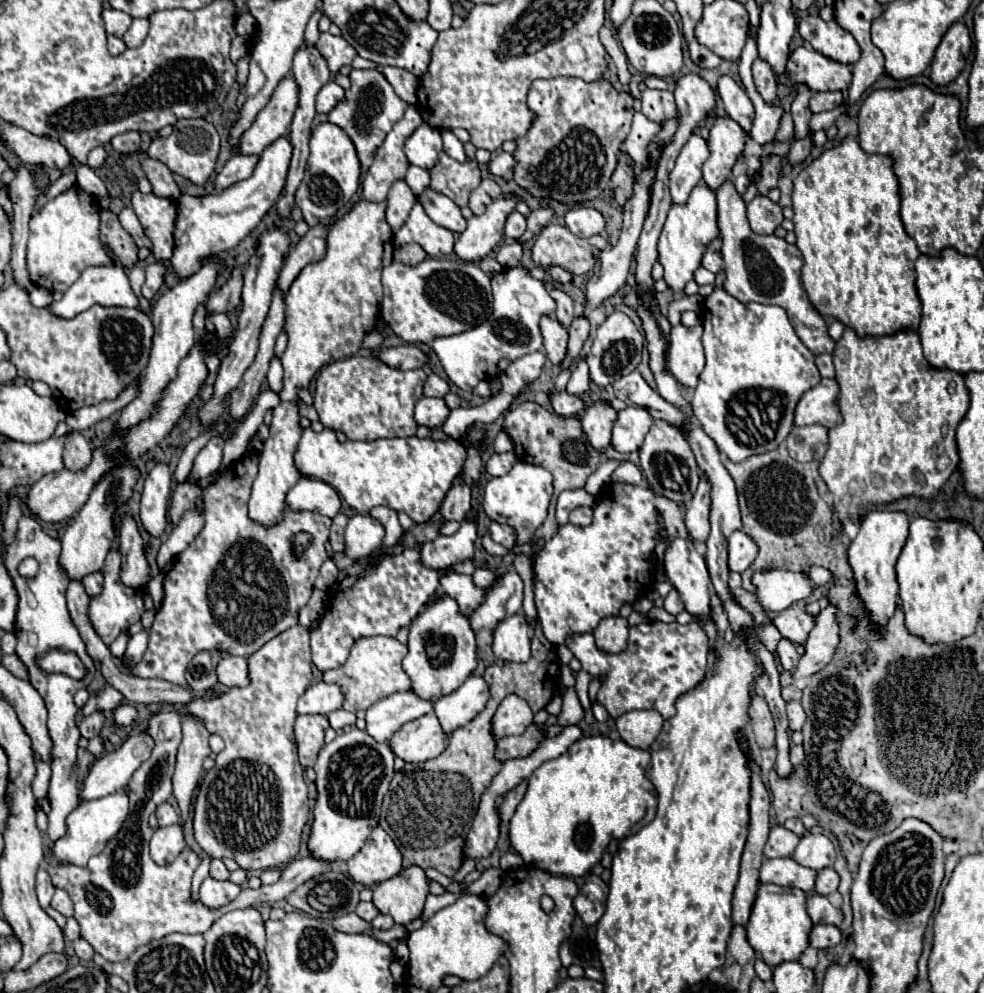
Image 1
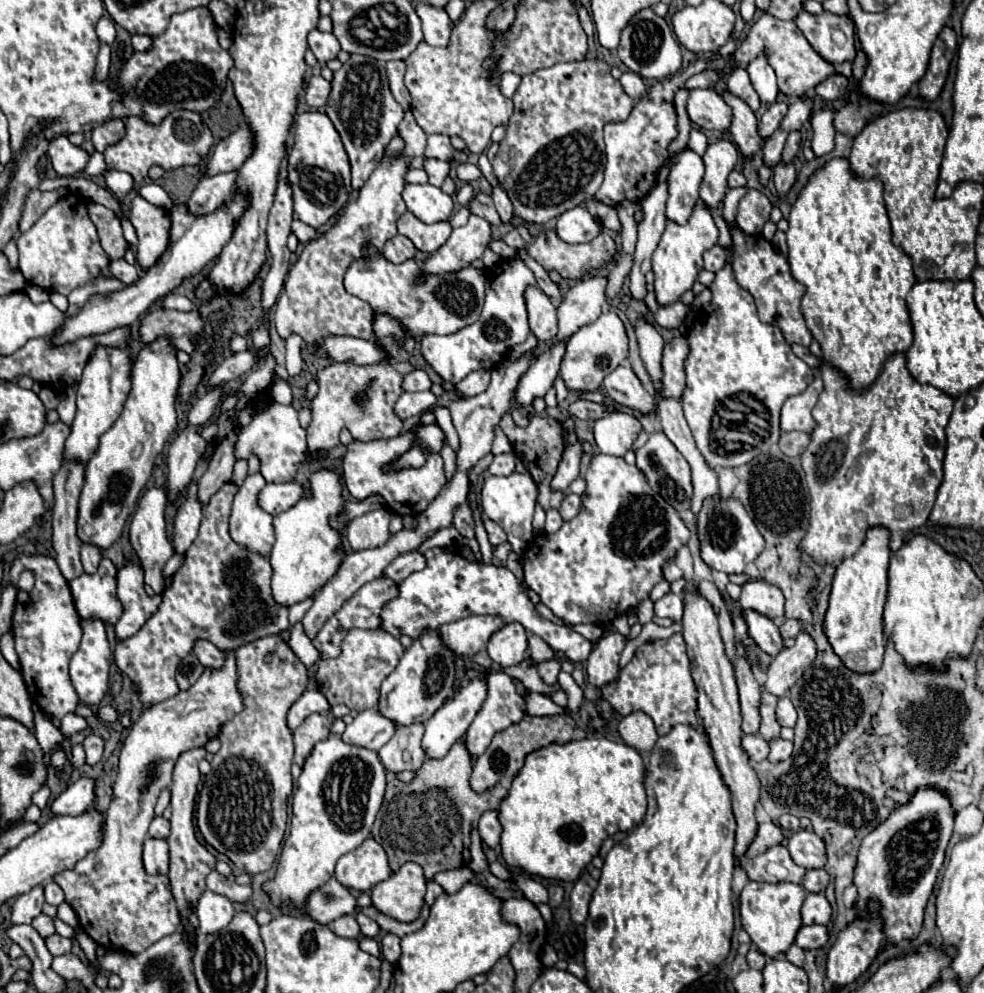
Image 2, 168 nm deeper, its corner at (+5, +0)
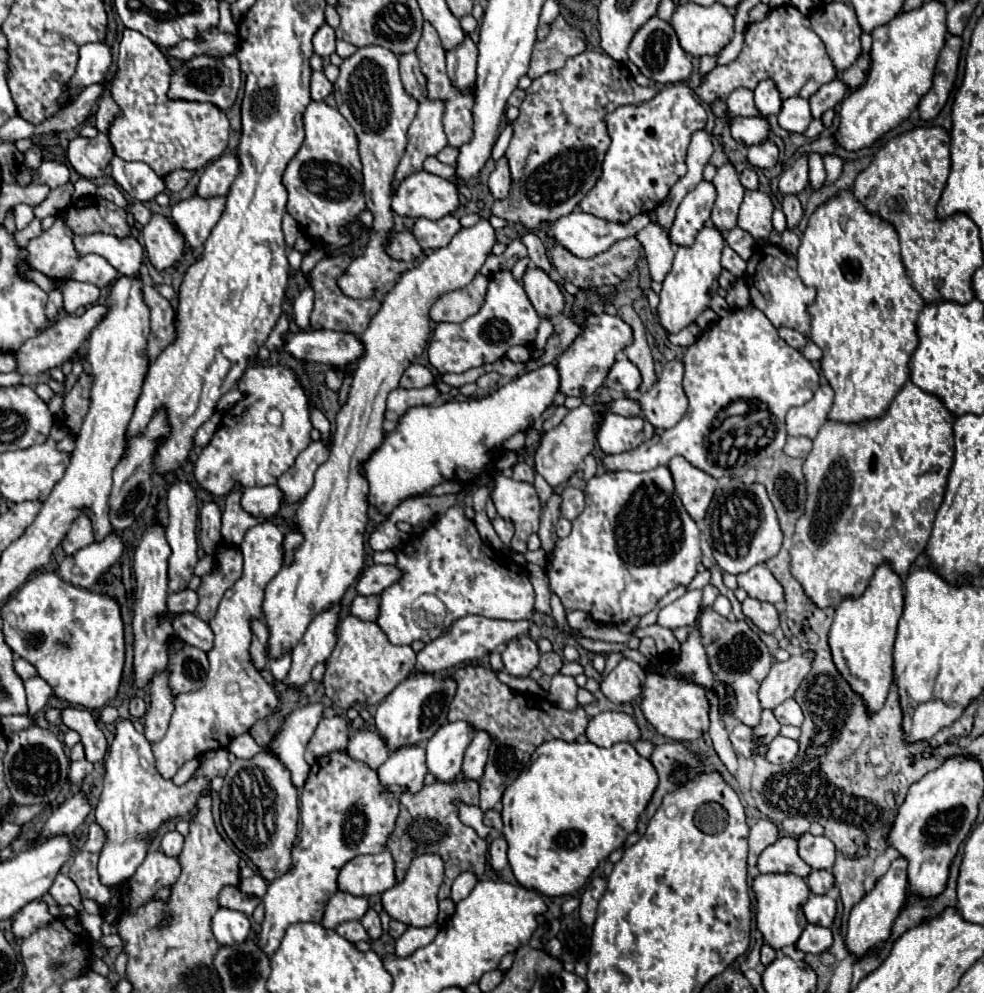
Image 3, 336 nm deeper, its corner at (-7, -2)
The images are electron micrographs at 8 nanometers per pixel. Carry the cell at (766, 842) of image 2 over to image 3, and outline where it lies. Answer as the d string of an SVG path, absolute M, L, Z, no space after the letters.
M758 819L750 827L750 851L748 851L748 865L756 865L758 855L778 841L778 827L768 819Z

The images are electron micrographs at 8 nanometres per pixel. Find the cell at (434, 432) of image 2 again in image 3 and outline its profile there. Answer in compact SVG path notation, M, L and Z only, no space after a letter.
M548 363L504 383L488 397L410 409L400 419L396 431L386 433L384 443L364 463L364 473L370 483L368 501L378 507L380 513L388 515L394 505L408 497L422 495L442 481L452 479L462 485L474 483L480 477L482 465L498 459L500 451L494 447L516 431L528 431L554 401L558 391L558 367L556 363Z

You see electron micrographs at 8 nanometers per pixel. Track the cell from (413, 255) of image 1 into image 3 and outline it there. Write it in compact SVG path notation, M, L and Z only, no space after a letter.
M402 231L392 235L388 243L388 253L398 261L414 261L422 255L422 249L410 231Z

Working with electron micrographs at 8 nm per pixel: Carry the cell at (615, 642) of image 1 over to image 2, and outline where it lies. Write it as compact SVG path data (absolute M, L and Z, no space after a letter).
M612 633L598 641L598 647L590 653L586 661L586 673L588 673L590 685L594 685L596 689L602 689L614 679L618 679L618 673L620 673L618 659L624 645L626 645L626 637L620 633Z

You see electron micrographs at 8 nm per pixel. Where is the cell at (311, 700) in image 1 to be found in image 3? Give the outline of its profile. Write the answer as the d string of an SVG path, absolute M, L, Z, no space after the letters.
M306 703L296 707L282 723L280 733L270 743L272 753L292 771L292 781L300 789L308 777L308 763L304 761L304 749L310 741L318 721L324 717L324 703Z

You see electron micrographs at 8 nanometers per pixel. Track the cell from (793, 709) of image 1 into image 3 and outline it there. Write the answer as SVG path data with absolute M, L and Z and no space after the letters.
M786 699L784 703L780 703L774 709L774 715L778 717L778 721L782 725L796 725L796 727L800 727L802 721L804 721L804 713L802 713L800 705L794 699Z

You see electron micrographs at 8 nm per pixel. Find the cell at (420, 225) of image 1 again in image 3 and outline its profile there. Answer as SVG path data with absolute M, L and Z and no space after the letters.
M446 215L438 221L430 221L430 219L420 217L412 225L412 233L418 239L418 243L422 245L422 249L446 247L460 229L462 227L454 215Z

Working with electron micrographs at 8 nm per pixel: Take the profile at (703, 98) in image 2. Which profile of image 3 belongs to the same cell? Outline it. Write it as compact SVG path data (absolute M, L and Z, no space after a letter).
M728 117L732 137L742 145L756 145L768 137L768 121L764 117Z

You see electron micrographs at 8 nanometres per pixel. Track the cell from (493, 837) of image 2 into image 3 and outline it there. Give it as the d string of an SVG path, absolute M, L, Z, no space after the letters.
M498 835L498 837L490 843L490 863L492 863L494 869L502 871L502 869L508 865L506 851L508 851L508 841L504 839L504 835Z

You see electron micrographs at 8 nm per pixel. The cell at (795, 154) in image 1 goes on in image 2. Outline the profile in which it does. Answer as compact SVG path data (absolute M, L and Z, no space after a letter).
M776 165L774 167L774 175L772 175L772 181L774 181L774 187L776 187L776 193L780 199L784 199L792 187L796 179L796 171L794 171L794 165Z

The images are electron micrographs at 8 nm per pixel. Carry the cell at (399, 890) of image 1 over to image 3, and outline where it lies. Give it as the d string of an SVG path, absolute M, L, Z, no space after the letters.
M420 855L412 861L406 879L402 883L396 883L392 889L382 893L382 905L386 913L392 919L398 919L406 925L412 927L428 927L434 925L436 915L438 915L438 887L442 885L444 879L444 867L442 859L438 855Z

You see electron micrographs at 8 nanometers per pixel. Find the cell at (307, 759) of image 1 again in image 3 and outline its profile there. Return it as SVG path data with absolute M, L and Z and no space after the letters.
M338 715L324 717L318 723L318 727L306 747L308 765L312 765L318 757L322 757L326 753L346 751L346 741L348 741L348 721Z

